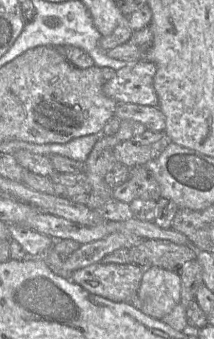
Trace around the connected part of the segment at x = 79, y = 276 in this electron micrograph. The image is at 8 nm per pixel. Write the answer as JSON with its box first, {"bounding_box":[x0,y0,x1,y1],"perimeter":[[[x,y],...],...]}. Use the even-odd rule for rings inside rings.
{"bounding_box":[69,262,144,302],"perimeter":[[[98,262],[75,270],[69,279],[88,292],[113,302],[132,302],[137,294],[144,269],[134,263]]]}

